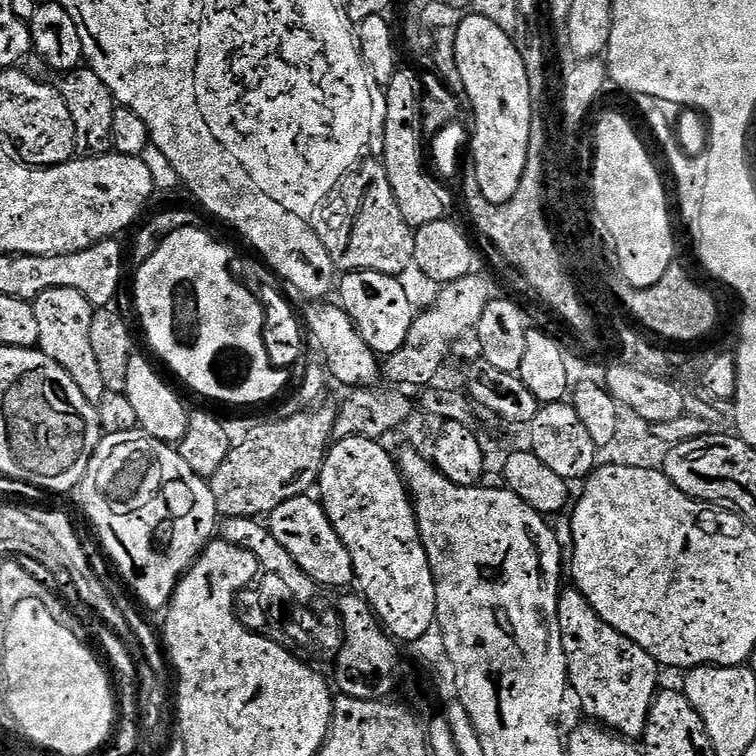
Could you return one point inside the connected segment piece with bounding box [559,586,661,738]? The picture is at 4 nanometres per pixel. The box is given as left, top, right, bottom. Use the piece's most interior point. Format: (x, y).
(617, 679)

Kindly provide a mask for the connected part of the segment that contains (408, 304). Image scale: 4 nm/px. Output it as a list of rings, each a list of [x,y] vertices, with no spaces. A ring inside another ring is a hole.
[[[344,272],[338,280],[339,303],[350,314],[366,346],[373,348],[380,358],[391,356],[407,342],[414,319],[412,300],[400,282],[381,272]]]

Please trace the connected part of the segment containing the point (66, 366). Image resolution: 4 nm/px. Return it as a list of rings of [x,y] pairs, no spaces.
[[[51,288],[31,301],[34,319],[38,322],[38,348],[78,385],[78,390],[94,405],[99,404],[105,394],[102,373],[98,367],[98,358],[94,358],[94,345],[90,342],[90,328],[94,305],[78,290],[69,288]]]

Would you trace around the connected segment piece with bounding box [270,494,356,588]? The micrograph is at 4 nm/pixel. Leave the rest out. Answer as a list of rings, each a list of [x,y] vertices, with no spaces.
[[[305,494],[282,502],[282,506],[278,506],[270,514],[271,532],[274,538],[289,551],[294,562],[318,585],[324,588],[325,586],[344,588],[356,580],[352,559],[342,538],[338,538],[330,518],[324,512],[323,503],[316,498],[311,500],[312,498],[311,495]]]

